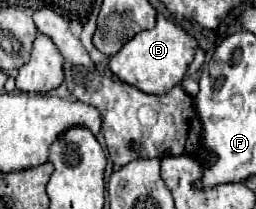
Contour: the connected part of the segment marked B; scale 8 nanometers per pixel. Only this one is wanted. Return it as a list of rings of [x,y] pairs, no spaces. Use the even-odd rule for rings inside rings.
[[[157,16],[157,24],[151,30],[143,30],[133,36],[115,56],[111,56],[109,70],[125,84],[139,88],[145,94],[167,94],[173,86],[181,84],[187,74],[187,66],[191,64],[197,50],[197,42],[193,36],[183,32],[175,22]]]

